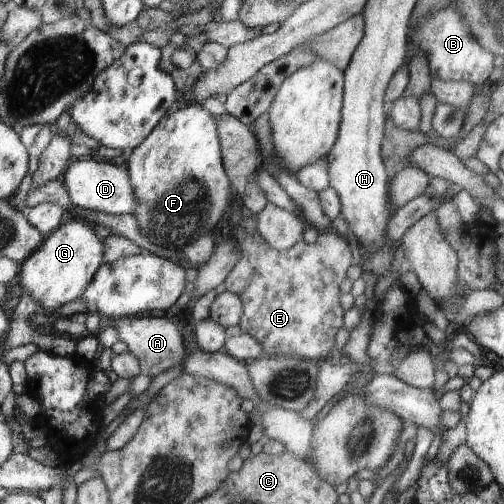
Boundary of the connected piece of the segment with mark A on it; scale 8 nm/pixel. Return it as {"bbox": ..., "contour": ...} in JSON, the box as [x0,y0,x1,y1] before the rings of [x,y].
{"bbox":[114,316,185,378],"contour":[[[145,316],[145,318],[123,317],[114,325],[118,332],[119,340],[125,342],[127,352],[133,353],[141,363],[141,372],[148,377],[155,378],[157,374],[182,364],[185,357],[183,336],[179,328],[169,320],[161,316]]]}

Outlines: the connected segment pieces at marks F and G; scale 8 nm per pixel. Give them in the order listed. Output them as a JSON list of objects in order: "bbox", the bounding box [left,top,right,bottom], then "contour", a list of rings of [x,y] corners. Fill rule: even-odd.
[{"bbox":[126,104,233,250],"contour":[[[187,104],[186,108],[181,108],[169,114],[167,118],[163,118],[163,122],[160,122],[150,136],[138,146],[137,149],[126,157],[126,164],[131,177],[132,185],[134,186],[134,193],[138,198],[137,210],[134,215],[138,218],[138,226],[143,233],[143,236],[148,236],[153,242],[157,242],[161,247],[166,247],[167,249],[182,250],[183,247],[193,244],[199,237],[204,237],[205,235],[215,235],[215,228],[219,226],[219,222],[223,220],[225,212],[227,212],[227,206],[229,206],[229,198],[233,194],[231,190],[232,182],[229,182],[229,177],[227,172],[225,172],[226,167],[224,166],[224,156],[222,155],[222,144],[221,138],[218,131],[218,117],[209,114],[202,105]]]},{"bbox":[18,218,105,316],"contour":[[[72,218],[70,222],[54,230],[45,239],[45,242],[21,264],[18,280],[23,294],[32,296],[44,308],[45,316],[57,313],[61,306],[65,306],[65,304],[69,304],[69,302],[73,302],[77,298],[83,298],[84,292],[94,281],[95,275],[104,263],[105,249],[105,243],[93,232],[91,223],[83,219]]]}]

